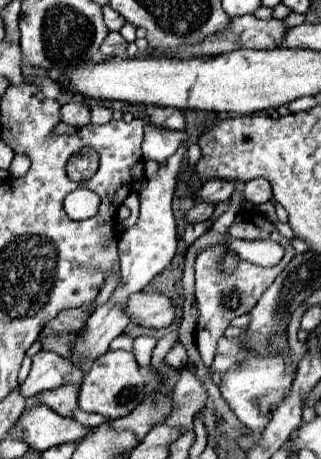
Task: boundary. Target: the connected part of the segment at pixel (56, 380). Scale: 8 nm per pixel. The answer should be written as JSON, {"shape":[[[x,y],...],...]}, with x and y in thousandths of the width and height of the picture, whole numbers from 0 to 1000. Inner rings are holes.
{"shape":[[[121,765],[115,773],[103,773],[97,808],[59,843],[59,856],[78,869],[97,869],[128,852],[178,847],[209,830],[246,830],[246,813],[234,813],[221,791],[178,769]]]}

